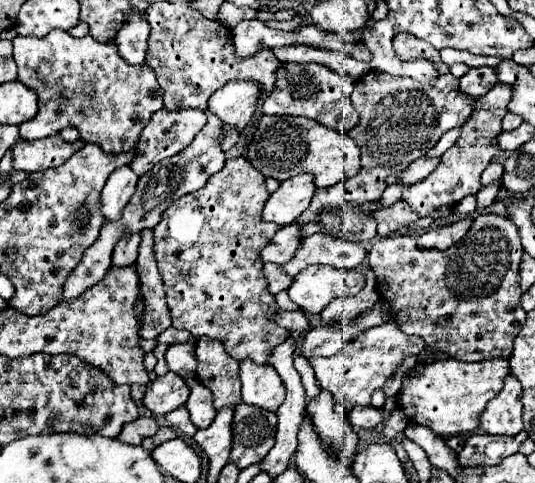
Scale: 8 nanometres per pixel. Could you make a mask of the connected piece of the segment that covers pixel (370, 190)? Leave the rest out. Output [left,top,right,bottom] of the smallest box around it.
[296,33,476,223]

